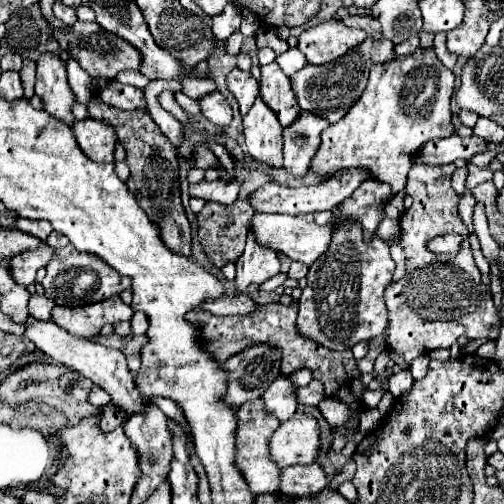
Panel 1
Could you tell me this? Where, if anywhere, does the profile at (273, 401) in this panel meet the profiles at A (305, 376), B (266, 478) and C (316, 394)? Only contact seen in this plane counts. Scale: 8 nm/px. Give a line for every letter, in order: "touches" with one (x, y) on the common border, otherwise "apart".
A: touches (291, 381)
B: touches (268, 414)
C: touches (295, 396)

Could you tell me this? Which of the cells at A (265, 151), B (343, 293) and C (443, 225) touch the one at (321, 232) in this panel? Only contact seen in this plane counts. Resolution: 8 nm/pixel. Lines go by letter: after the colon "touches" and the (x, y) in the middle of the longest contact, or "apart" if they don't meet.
A: apart
B: touches (325, 251)
C: apart

